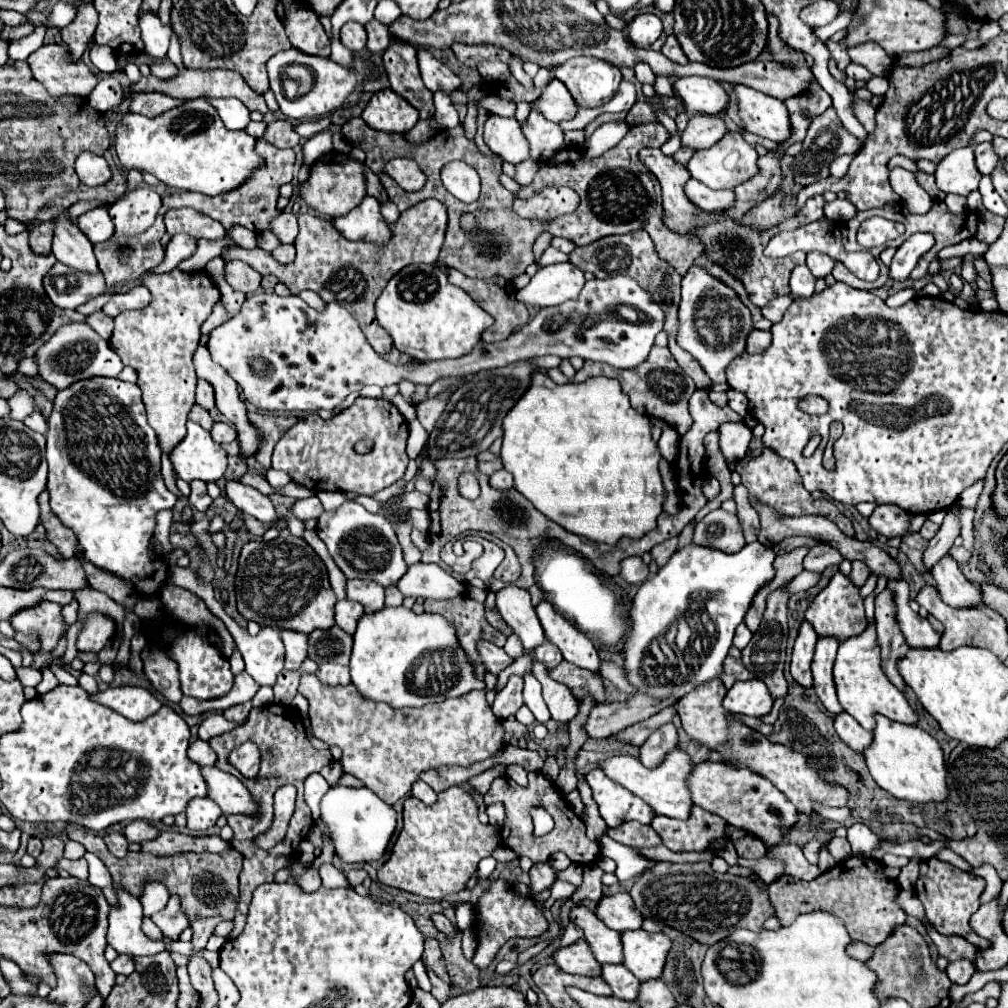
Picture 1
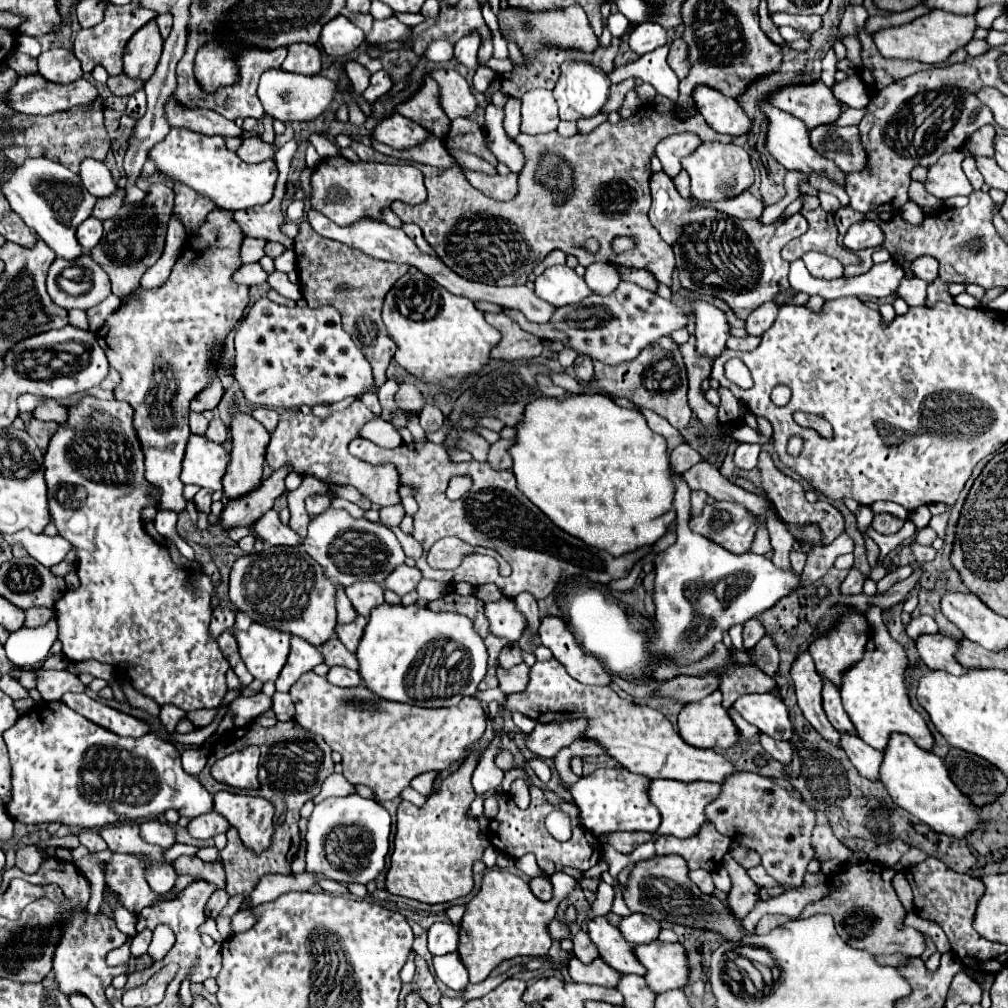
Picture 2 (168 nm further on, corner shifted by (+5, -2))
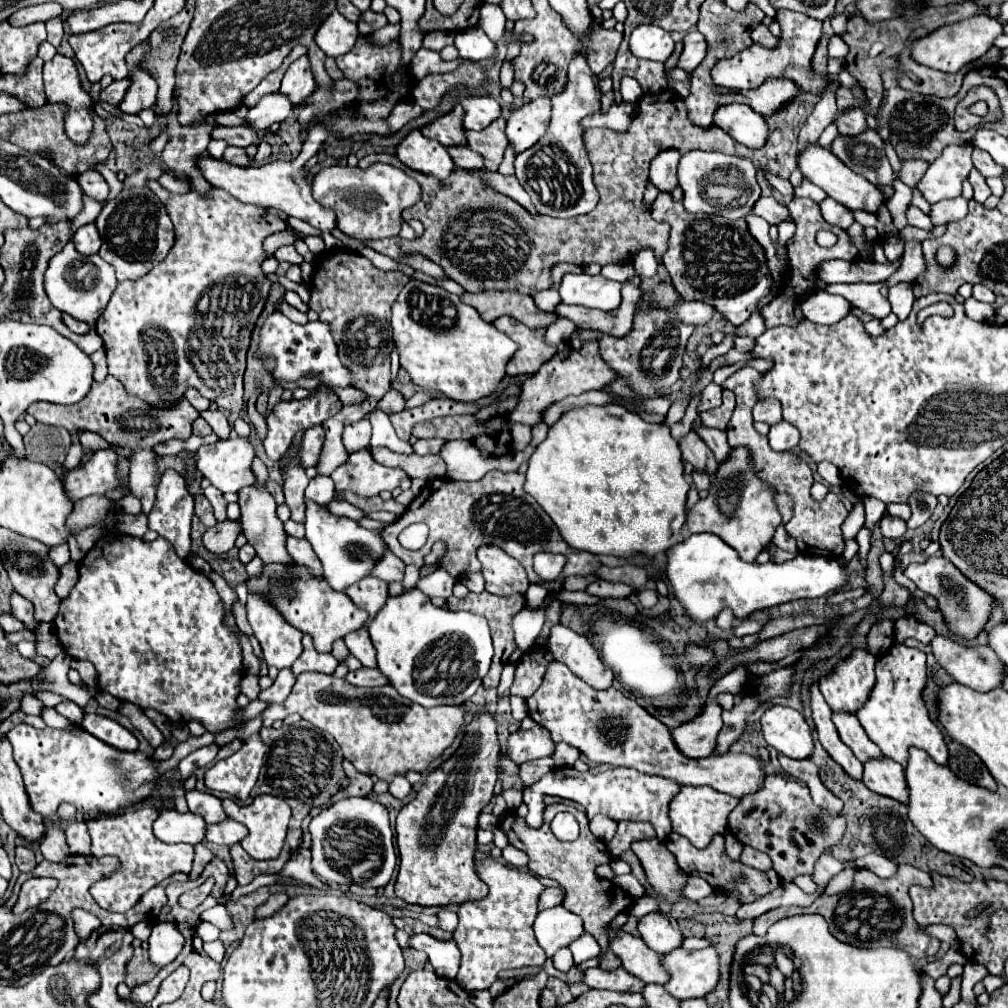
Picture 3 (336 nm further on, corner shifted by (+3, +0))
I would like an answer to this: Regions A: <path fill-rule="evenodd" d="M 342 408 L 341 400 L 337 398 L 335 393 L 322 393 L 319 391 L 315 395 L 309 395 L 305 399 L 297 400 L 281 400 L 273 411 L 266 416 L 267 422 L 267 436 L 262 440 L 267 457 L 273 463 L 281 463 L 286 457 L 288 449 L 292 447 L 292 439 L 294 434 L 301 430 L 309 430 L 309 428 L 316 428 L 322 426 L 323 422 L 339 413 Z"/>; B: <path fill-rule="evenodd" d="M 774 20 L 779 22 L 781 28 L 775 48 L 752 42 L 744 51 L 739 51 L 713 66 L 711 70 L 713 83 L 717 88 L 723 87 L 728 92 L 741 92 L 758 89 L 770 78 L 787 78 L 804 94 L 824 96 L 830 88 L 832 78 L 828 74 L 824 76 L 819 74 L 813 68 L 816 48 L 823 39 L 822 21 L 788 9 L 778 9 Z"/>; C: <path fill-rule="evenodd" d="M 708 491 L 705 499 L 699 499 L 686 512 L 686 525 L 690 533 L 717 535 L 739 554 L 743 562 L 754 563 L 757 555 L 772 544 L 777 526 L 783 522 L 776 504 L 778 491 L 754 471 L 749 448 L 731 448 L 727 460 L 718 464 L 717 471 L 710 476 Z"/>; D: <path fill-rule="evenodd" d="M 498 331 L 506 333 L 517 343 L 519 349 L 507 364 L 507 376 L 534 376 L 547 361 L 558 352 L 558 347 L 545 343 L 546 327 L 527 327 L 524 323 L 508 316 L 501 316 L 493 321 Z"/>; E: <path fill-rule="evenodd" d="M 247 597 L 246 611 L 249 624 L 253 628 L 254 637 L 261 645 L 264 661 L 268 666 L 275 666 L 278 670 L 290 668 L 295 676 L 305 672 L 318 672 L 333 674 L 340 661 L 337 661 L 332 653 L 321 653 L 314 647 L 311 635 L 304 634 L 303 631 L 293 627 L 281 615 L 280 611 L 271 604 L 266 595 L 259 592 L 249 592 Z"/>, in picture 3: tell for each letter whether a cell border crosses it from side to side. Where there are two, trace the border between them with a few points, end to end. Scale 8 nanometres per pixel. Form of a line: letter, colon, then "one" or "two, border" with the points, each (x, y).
A: one
B: one
C: one
D: one
E: two, border (304, 634), (301, 637), (302, 651), (291, 667)

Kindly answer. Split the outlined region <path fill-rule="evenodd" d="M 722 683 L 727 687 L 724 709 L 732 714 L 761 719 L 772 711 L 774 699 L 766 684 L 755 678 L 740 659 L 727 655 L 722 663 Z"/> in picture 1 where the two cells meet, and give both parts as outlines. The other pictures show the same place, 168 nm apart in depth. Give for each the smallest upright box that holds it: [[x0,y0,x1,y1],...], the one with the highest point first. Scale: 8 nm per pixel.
[[719,655,755,690],[723,678,774,719]]

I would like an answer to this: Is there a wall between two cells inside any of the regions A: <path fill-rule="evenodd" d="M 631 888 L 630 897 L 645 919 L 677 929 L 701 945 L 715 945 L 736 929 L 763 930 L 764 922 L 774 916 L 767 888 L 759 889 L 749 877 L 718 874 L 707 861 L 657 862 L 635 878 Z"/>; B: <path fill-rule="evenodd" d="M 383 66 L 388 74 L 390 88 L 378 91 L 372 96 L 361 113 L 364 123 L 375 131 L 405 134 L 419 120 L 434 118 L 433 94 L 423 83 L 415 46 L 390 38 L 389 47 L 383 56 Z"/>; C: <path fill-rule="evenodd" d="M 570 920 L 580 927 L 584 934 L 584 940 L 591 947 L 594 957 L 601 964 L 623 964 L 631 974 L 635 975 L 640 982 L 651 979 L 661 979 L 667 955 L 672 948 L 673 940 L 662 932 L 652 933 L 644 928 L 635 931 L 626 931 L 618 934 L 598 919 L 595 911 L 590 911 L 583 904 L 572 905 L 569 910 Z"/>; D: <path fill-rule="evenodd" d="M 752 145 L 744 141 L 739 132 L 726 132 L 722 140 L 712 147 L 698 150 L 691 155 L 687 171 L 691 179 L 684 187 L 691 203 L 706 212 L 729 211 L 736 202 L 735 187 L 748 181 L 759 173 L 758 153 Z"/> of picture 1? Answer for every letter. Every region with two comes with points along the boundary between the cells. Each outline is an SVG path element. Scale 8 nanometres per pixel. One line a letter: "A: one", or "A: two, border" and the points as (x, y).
A: one
B: two, border (389, 88), (417, 110), (419, 119)
C: two, border (621, 934), (622, 949), (623, 963)
D: two, border (691, 178), (697, 179), (712, 189), (734, 188)

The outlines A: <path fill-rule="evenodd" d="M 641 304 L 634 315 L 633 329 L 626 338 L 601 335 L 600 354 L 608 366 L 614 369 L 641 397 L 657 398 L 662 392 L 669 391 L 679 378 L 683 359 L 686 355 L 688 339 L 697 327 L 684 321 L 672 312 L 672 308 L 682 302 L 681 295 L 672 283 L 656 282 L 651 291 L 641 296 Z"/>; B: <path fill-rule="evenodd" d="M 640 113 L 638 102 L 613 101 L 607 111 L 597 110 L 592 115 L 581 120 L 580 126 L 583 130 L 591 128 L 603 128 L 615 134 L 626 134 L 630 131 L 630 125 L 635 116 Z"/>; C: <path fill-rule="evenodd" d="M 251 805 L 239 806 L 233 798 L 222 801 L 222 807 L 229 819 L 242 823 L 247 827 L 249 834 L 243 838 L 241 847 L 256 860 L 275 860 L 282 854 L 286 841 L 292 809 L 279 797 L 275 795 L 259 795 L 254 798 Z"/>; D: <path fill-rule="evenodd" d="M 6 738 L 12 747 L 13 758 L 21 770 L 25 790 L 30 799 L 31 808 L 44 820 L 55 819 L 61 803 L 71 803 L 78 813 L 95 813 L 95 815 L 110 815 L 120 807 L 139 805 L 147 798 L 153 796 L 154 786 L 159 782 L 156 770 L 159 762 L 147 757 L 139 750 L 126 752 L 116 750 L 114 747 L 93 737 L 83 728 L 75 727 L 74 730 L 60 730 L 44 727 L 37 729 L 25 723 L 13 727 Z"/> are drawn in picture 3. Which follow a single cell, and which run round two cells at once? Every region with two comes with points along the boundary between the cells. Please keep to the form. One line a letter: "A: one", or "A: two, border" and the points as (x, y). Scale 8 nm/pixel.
A: one
B: one
C: one
D: one

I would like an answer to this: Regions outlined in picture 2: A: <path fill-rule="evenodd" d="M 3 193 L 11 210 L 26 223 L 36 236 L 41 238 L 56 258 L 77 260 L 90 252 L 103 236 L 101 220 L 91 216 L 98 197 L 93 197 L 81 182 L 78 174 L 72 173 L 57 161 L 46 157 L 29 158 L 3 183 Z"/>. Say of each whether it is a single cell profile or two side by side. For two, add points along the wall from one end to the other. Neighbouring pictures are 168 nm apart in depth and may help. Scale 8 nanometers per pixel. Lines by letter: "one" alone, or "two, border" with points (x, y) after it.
A: two, border (90, 216), (76, 229), (75, 234), (76, 240), (84, 251)

